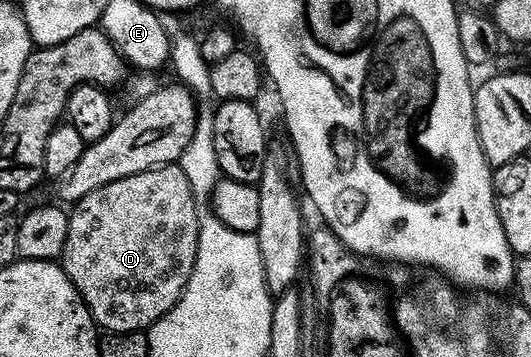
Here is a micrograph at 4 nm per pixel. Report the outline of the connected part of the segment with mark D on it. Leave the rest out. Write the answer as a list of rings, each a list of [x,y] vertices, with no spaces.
[[[174,163],[163,164],[159,168],[150,168],[141,174],[129,174],[125,178],[117,178],[113,182],[93,190],[74,205],[75,213],[72,211],[67,221],[67,237],[63,247],[61,267],[73,282],[75,289],[81,294],[81,298],[87,304],[87,309],[91,311],[91,317],[95,319],[95,323],[100,329],[108,332],[142,332],[150,328],[153,322],[161,319],[176,304],[187,284],[187,279],[191,276],[191,271],[195,269],[201,219],[201,212],[195,209],[195,203],[197,203],[197,197],[194,190],[191,189],[190,178],[178,163]]]

